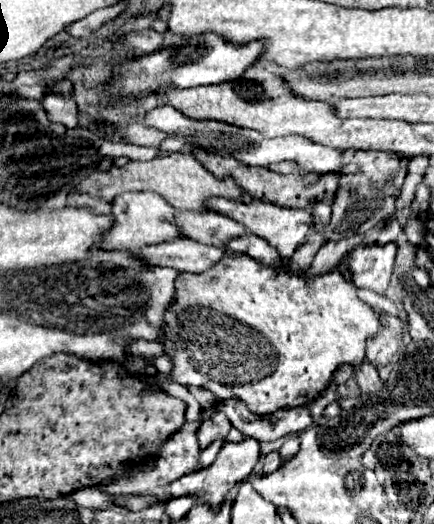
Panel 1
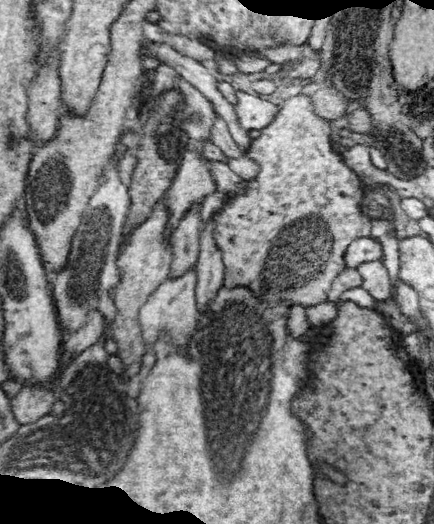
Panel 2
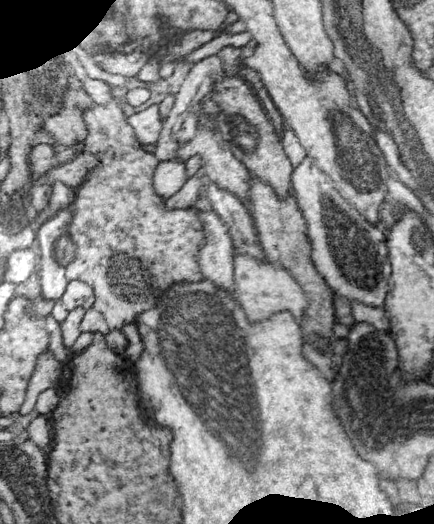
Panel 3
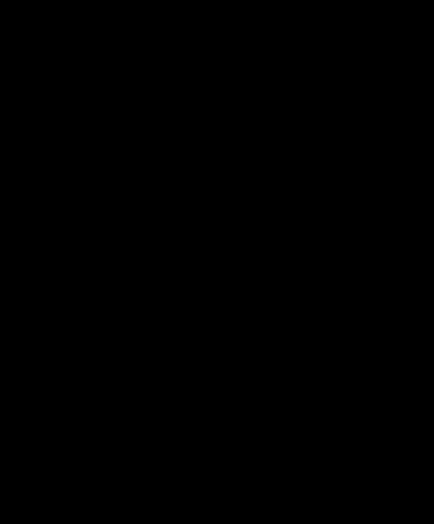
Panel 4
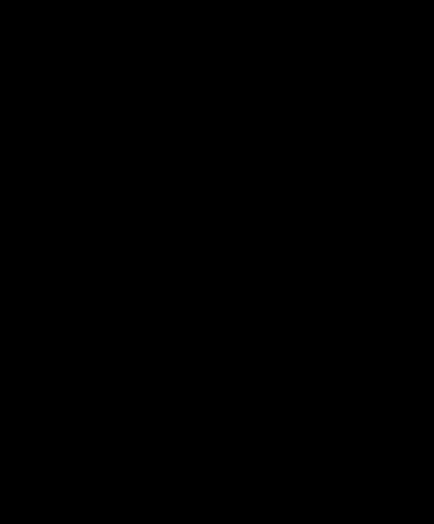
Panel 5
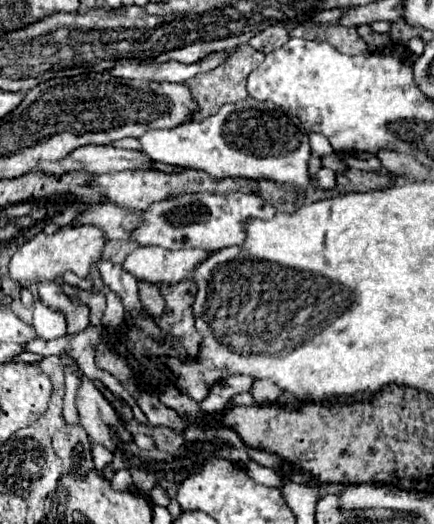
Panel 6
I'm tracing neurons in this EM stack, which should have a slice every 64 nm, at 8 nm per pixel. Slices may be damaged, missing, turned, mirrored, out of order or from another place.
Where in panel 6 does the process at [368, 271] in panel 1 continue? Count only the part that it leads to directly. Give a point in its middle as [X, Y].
[50, 327]

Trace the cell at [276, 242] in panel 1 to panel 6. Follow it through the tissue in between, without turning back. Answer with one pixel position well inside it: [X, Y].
[39, 260]

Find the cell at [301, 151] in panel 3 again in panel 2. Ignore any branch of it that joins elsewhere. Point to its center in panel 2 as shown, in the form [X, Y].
[125, 166]

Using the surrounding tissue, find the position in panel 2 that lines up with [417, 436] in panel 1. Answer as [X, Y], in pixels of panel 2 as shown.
[407, 85]

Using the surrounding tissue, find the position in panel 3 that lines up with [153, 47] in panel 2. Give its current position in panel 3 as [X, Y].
[240, 43]

